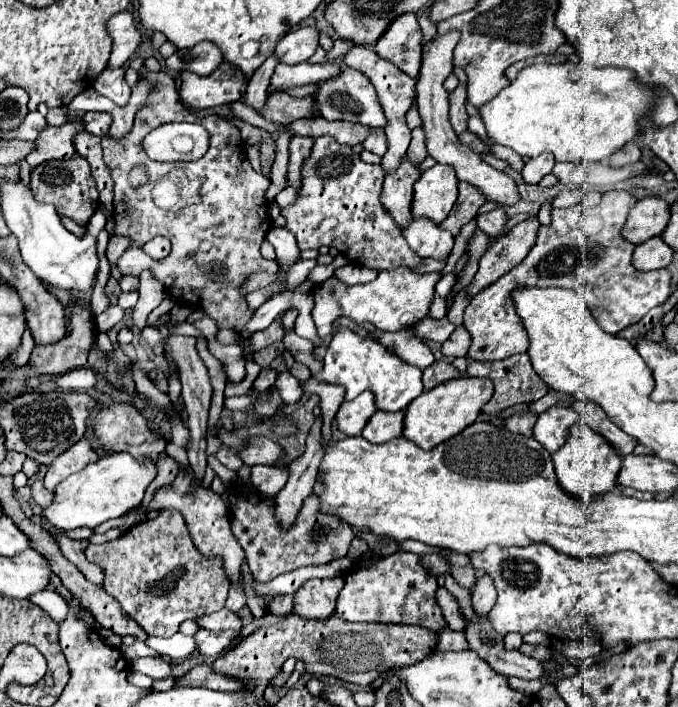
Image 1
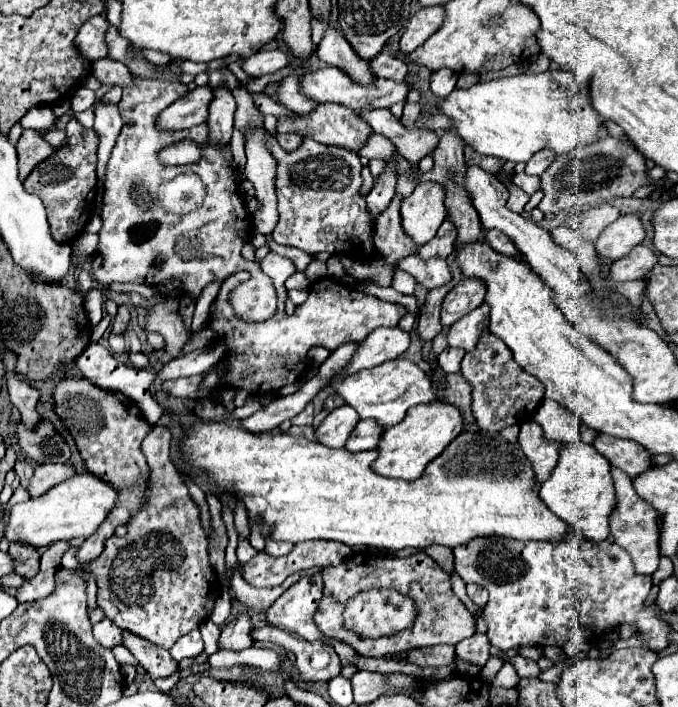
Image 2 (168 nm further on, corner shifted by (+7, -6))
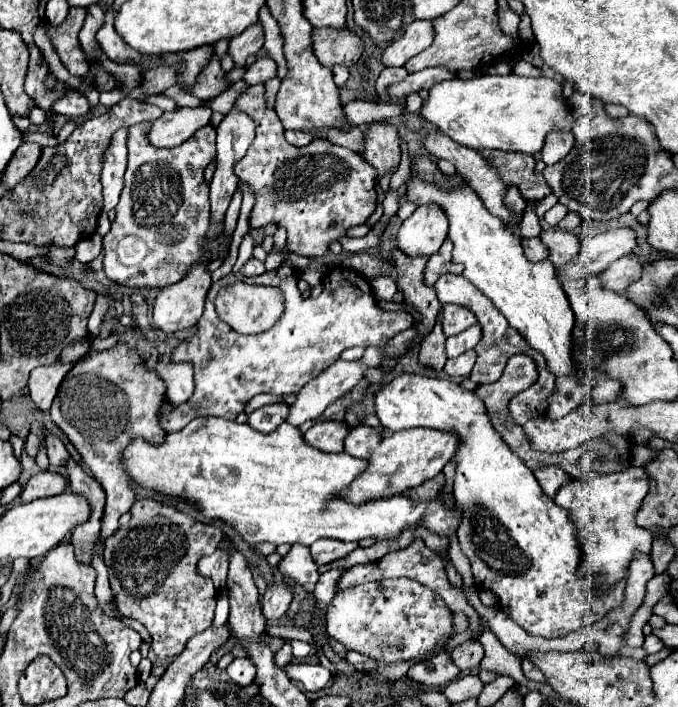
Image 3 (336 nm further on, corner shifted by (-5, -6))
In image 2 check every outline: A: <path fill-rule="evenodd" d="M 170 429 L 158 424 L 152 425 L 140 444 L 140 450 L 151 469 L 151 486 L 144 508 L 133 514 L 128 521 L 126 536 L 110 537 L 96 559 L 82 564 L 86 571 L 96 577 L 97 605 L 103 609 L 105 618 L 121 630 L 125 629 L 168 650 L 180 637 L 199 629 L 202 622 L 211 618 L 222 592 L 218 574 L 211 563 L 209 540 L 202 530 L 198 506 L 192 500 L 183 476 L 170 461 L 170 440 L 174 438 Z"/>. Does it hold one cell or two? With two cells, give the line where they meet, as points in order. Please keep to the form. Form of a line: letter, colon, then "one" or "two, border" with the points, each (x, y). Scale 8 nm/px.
A: one

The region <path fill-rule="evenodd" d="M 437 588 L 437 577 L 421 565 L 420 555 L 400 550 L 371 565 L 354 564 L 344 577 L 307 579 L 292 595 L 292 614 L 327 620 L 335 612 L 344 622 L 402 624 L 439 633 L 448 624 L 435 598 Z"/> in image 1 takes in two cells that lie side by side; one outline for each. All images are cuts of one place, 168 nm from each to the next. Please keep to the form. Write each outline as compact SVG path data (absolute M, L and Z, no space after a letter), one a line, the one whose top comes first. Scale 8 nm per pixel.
M405 550L383 556L371 565L353 565L344 575L344 587L336 596L335 614L344 622L418 626L433 633L448 628L437 603L437 577L421 565L421 557Z
M344 577L307 579L292 595L292 614L304 619L329 619L343 587Z

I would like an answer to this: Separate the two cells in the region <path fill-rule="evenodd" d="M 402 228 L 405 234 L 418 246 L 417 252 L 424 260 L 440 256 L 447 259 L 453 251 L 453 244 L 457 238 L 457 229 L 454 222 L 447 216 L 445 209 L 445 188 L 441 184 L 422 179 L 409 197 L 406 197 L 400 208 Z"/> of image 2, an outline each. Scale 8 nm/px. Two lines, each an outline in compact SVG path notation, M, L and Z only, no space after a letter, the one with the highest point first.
M420 180L412 194L402 201L400 213L405 234L416 246L423 245L434 238L447 217L445 188L432 181Z
M447 216L441 227L438 228L438 232L433 239L418 246L417 252L424 260L430 259L430 257L440 256L447 259L451 256L453 251L453 244L457 238L457 229L454 226L454 222Z

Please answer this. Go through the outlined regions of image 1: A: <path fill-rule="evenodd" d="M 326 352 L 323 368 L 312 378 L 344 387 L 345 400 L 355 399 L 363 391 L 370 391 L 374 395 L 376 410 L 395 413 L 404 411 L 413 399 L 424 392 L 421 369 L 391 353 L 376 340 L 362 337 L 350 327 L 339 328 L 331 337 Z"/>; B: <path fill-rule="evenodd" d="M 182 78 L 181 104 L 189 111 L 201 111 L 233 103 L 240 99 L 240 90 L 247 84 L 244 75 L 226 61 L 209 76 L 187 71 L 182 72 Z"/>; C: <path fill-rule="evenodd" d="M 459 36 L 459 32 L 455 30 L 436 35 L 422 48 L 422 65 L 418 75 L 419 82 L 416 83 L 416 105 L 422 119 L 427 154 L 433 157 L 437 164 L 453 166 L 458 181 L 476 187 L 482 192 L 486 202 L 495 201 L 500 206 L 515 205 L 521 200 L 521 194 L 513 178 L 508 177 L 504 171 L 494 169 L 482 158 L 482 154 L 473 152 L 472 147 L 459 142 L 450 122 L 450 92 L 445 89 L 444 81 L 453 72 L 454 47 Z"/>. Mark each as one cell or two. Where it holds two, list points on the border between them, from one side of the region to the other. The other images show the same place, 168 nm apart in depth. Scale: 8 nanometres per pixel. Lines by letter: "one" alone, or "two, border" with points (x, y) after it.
A: one
B: one
C: one

